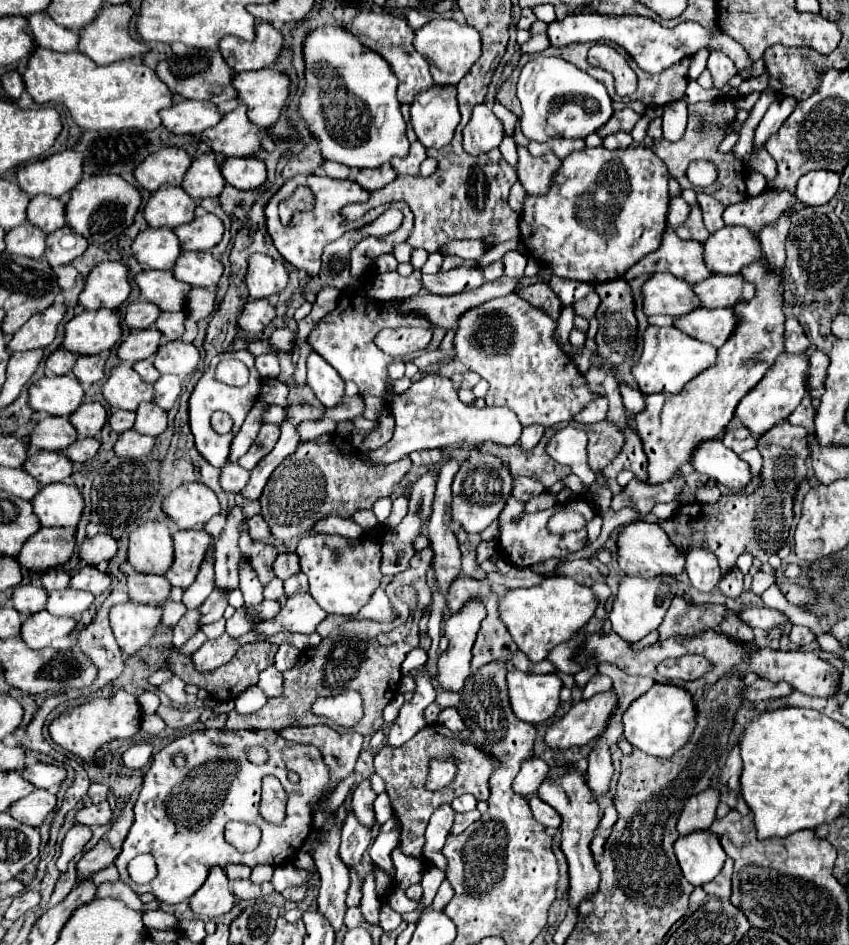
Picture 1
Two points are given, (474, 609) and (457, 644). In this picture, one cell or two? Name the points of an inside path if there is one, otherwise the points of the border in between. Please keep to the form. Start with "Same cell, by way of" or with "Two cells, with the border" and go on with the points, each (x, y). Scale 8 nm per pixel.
Same cell, by way of (464, 627)

